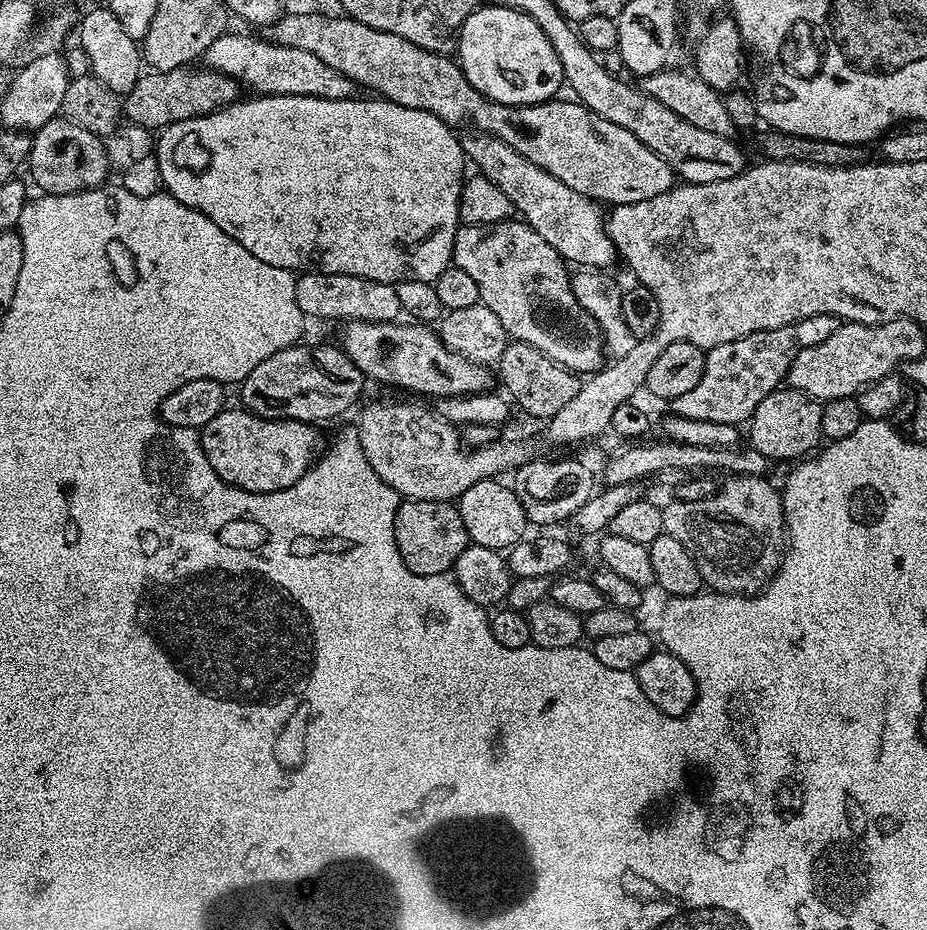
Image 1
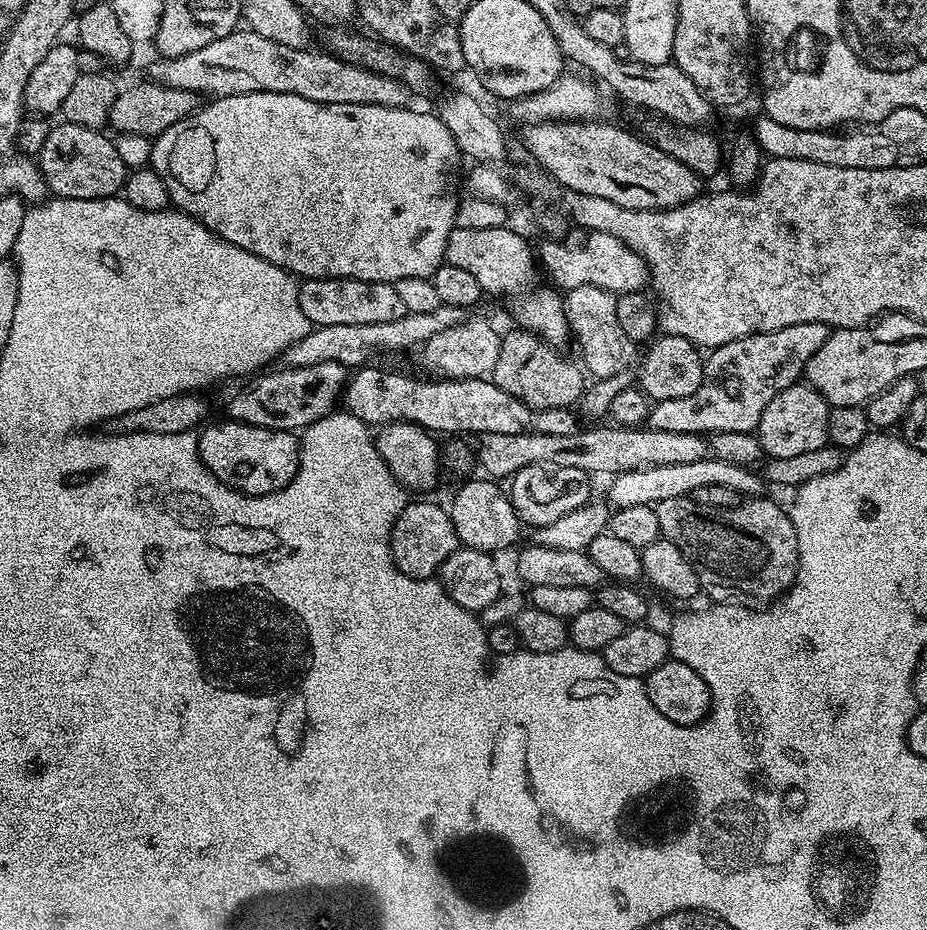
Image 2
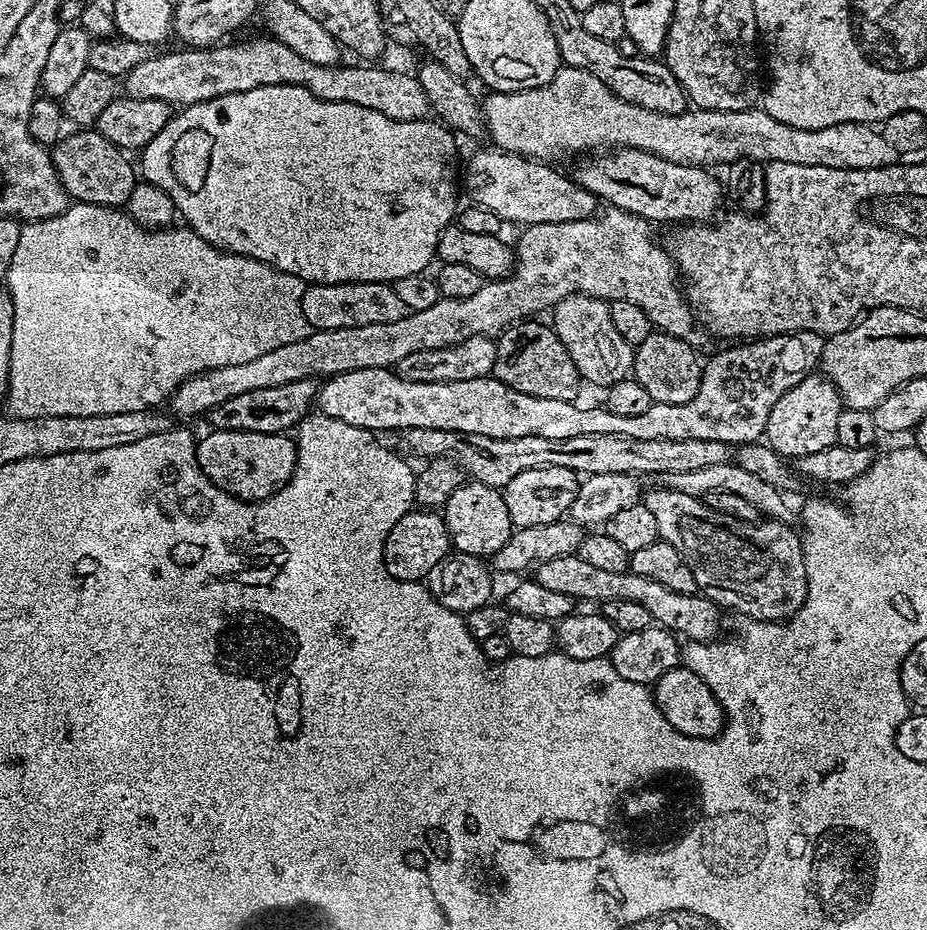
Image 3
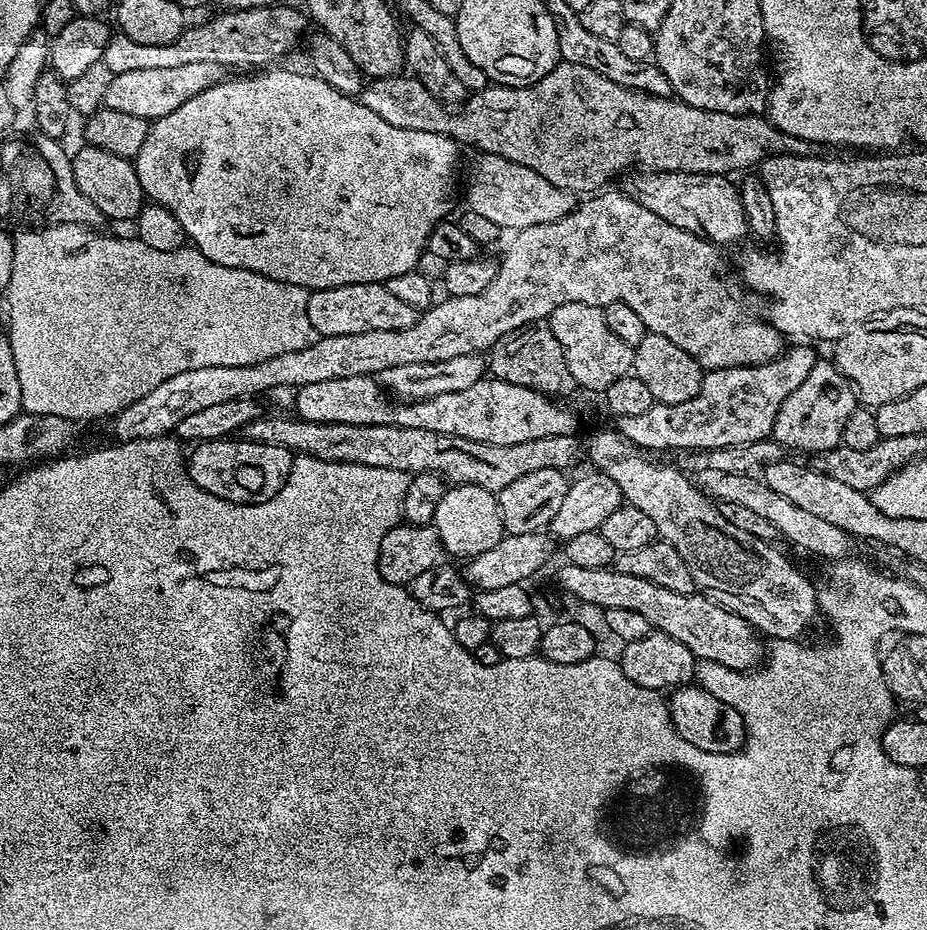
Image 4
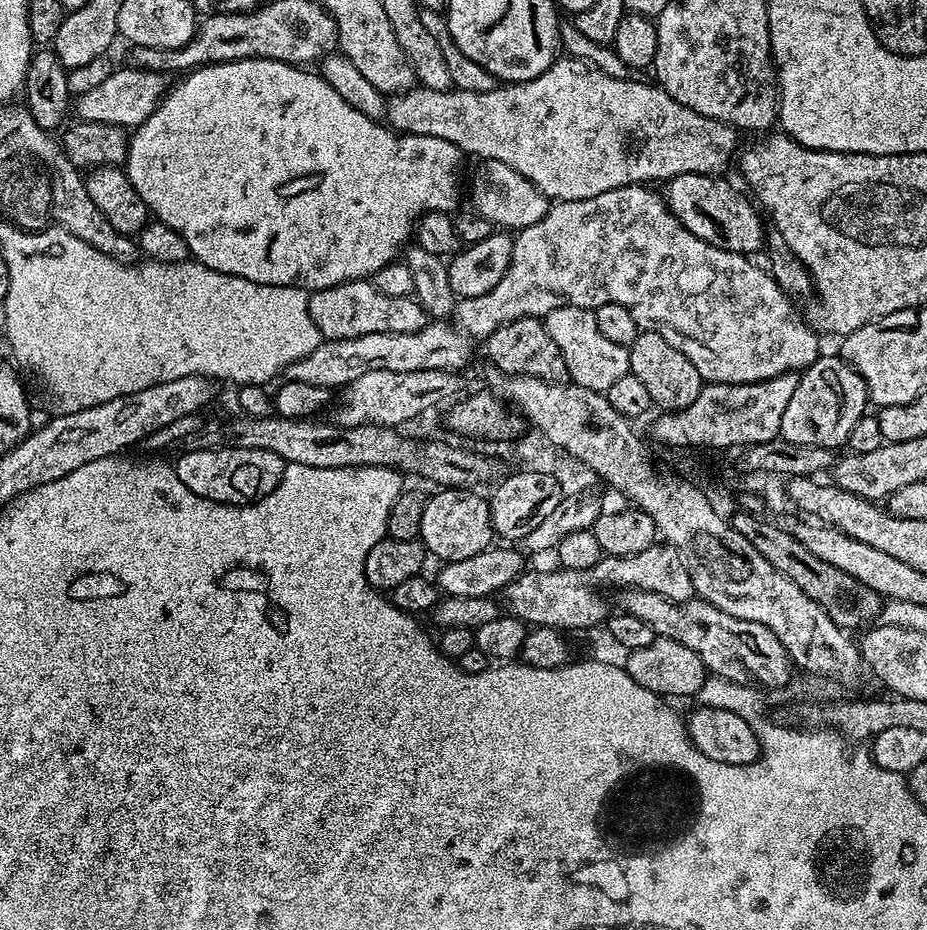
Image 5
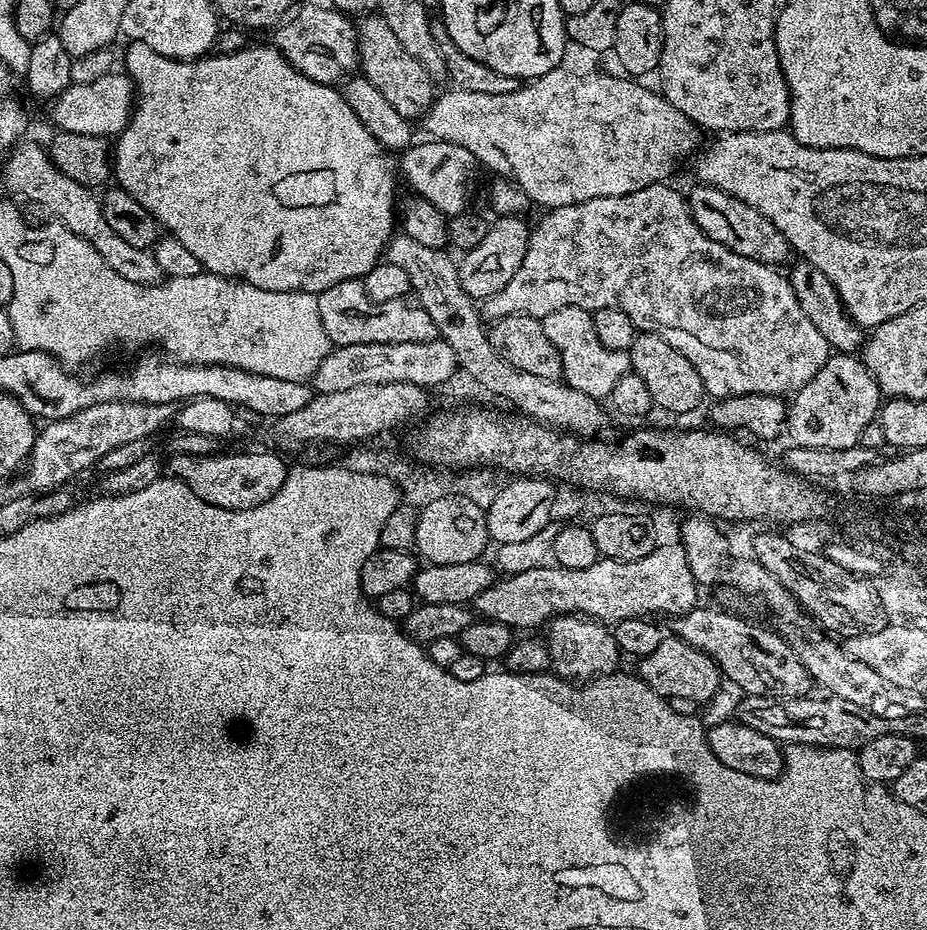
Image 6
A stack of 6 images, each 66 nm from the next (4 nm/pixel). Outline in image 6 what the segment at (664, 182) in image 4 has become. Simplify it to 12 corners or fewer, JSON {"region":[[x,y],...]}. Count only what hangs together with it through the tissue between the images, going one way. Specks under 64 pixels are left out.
{"region":[[697,183],[696,225],[714,242],[780,266],[787,238],[754,206]]}

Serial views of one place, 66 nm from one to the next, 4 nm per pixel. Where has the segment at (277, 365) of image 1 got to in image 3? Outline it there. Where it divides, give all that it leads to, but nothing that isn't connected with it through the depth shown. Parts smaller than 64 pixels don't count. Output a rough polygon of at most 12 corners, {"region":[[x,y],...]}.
{"region":[[315,379],[246,390],[206,414],[215,430],[287,433]]}

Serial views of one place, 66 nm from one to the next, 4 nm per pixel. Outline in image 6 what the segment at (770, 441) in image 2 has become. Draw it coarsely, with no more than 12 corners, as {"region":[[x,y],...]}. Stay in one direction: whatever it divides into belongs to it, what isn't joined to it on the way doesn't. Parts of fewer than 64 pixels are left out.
{"region":[[832,354],[786,408],[795,446],[846,450],[882,393],[856,354]]}

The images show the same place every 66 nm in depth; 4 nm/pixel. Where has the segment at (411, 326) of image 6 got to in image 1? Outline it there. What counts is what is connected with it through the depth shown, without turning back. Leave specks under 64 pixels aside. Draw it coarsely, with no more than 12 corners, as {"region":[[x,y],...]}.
{"region":[[302,272],[305,318],[399,321],[396,285]]}

